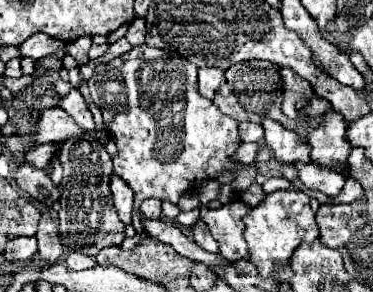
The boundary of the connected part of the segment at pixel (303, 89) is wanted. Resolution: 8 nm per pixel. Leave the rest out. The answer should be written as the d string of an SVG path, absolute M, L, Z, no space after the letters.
M277 66L281 70L281 80L283 80L283 102L281 102L281 112L287 118L295 118L295 102L301 98L309 100L309 92L311 86L305 78L301 78L299 74L293 74L293 70L287 70L285 66Z

